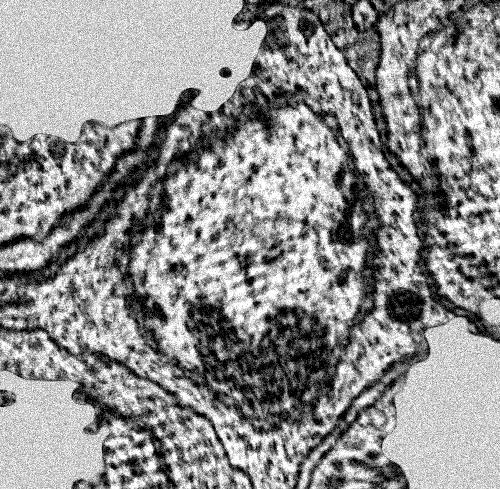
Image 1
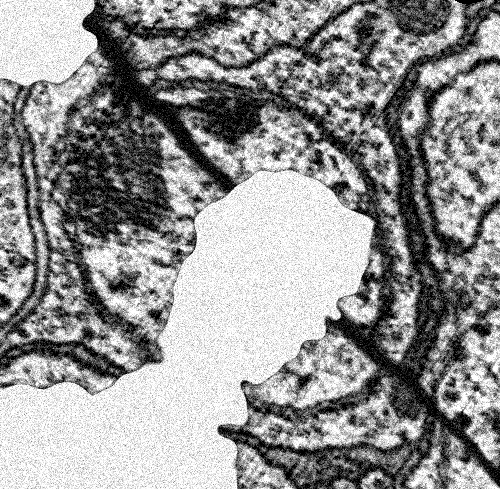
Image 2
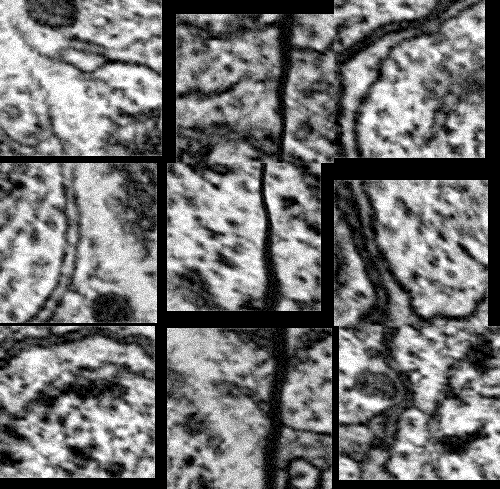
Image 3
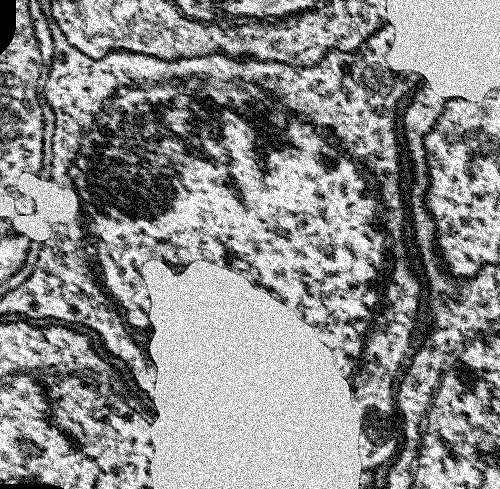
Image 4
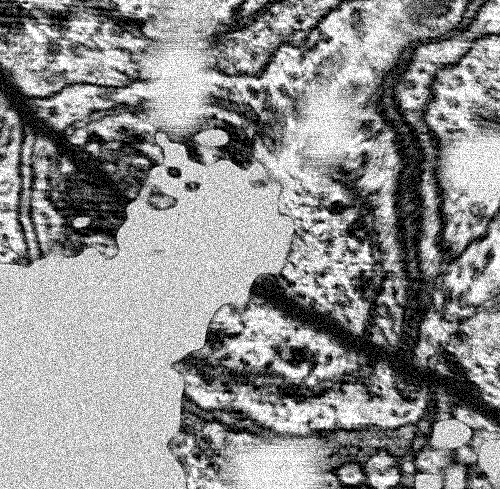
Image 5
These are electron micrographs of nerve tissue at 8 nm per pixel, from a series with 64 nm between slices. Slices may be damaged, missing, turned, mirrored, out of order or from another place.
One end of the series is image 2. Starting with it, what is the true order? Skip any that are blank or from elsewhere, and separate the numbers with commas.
2, 5, 4, 1, 3

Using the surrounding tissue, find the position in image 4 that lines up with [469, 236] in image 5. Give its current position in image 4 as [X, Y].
[476, 256]

